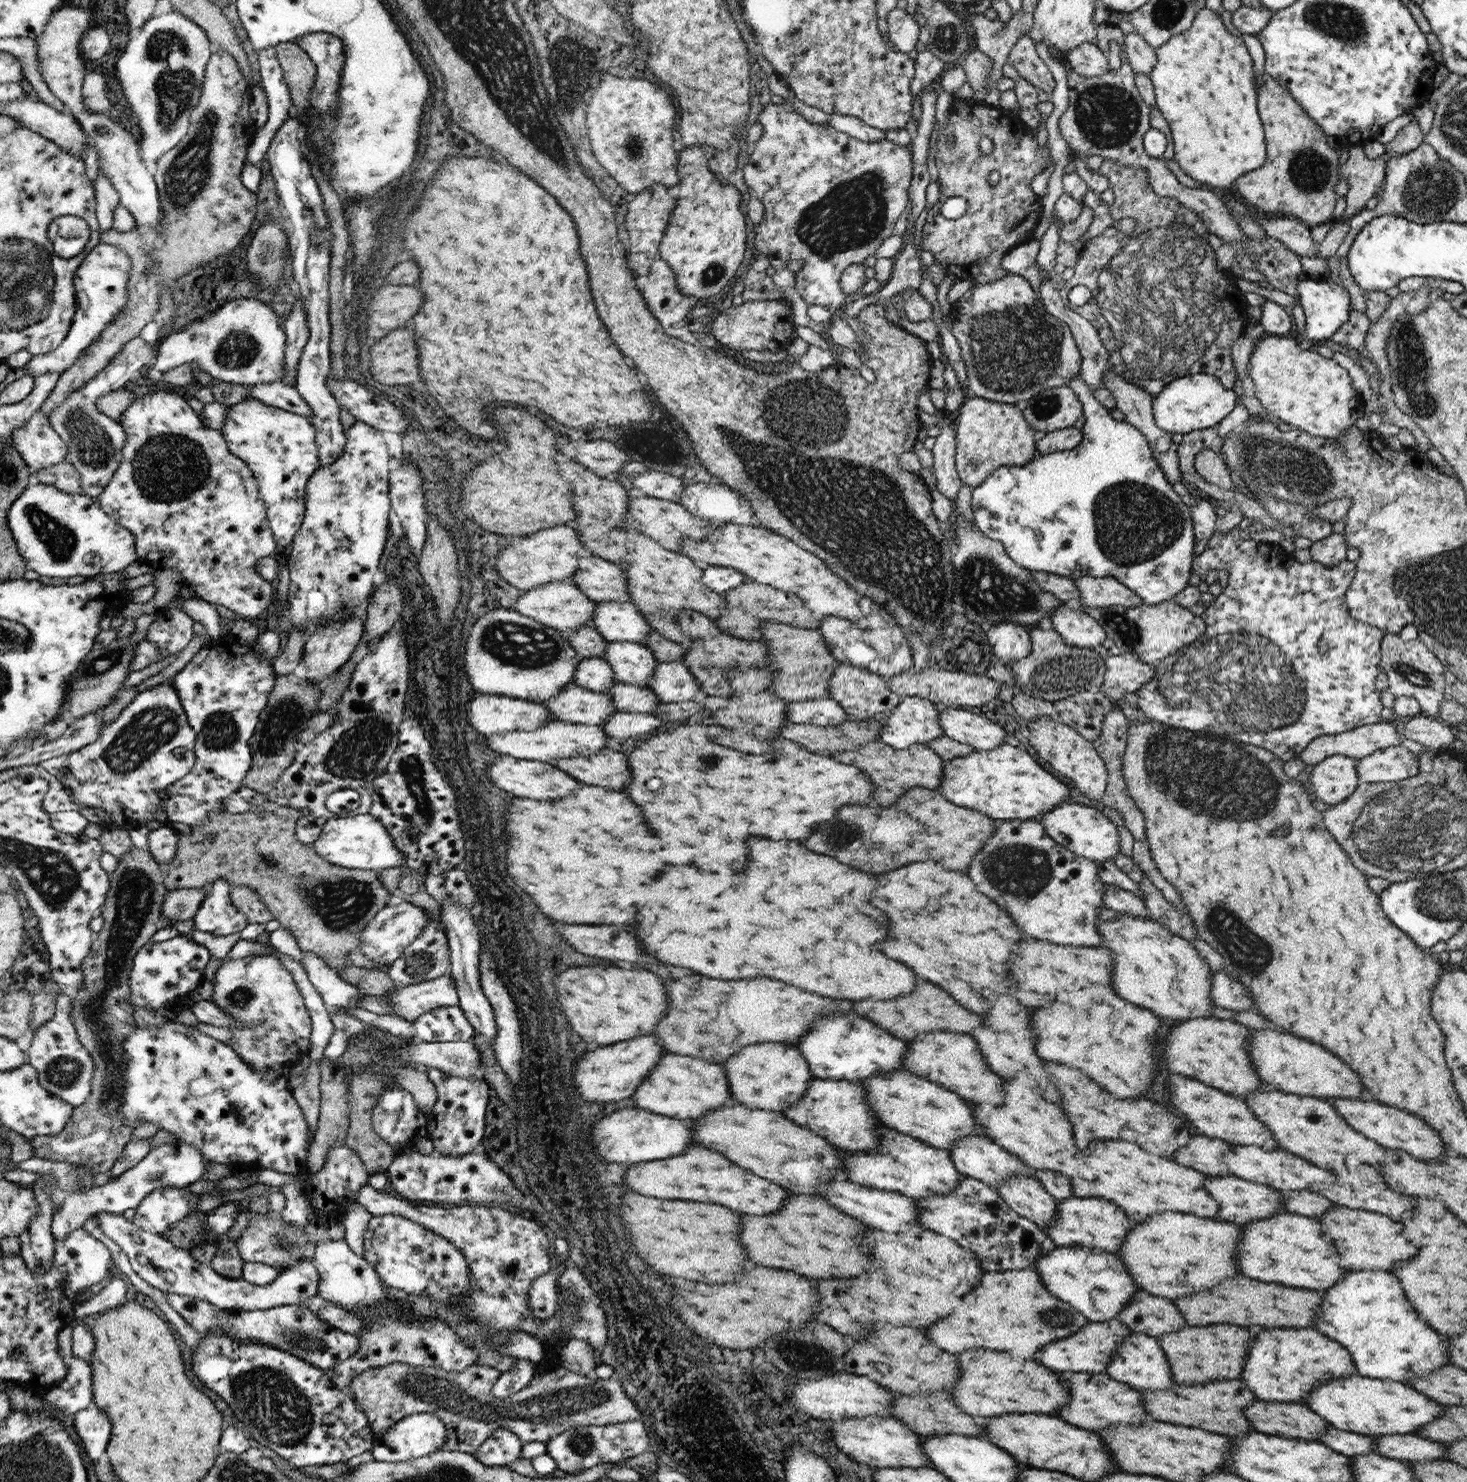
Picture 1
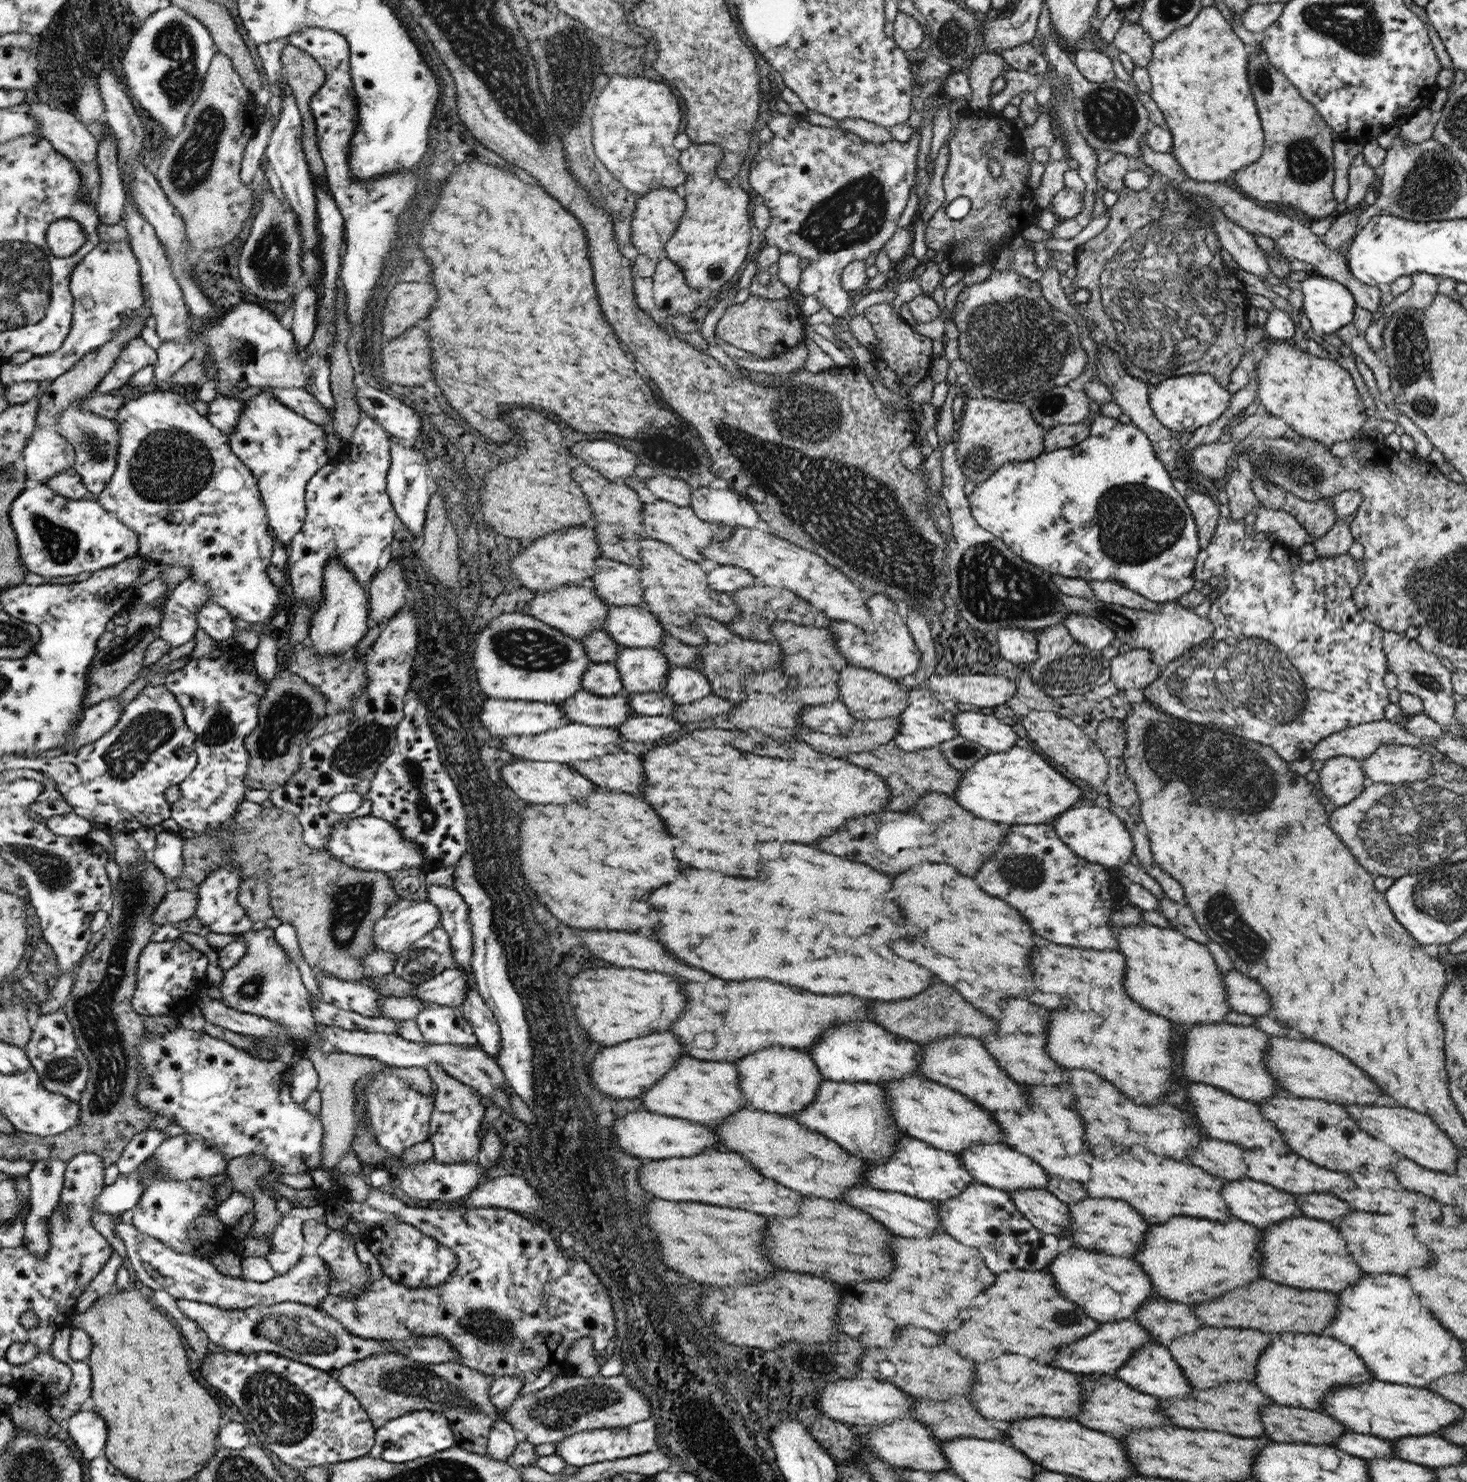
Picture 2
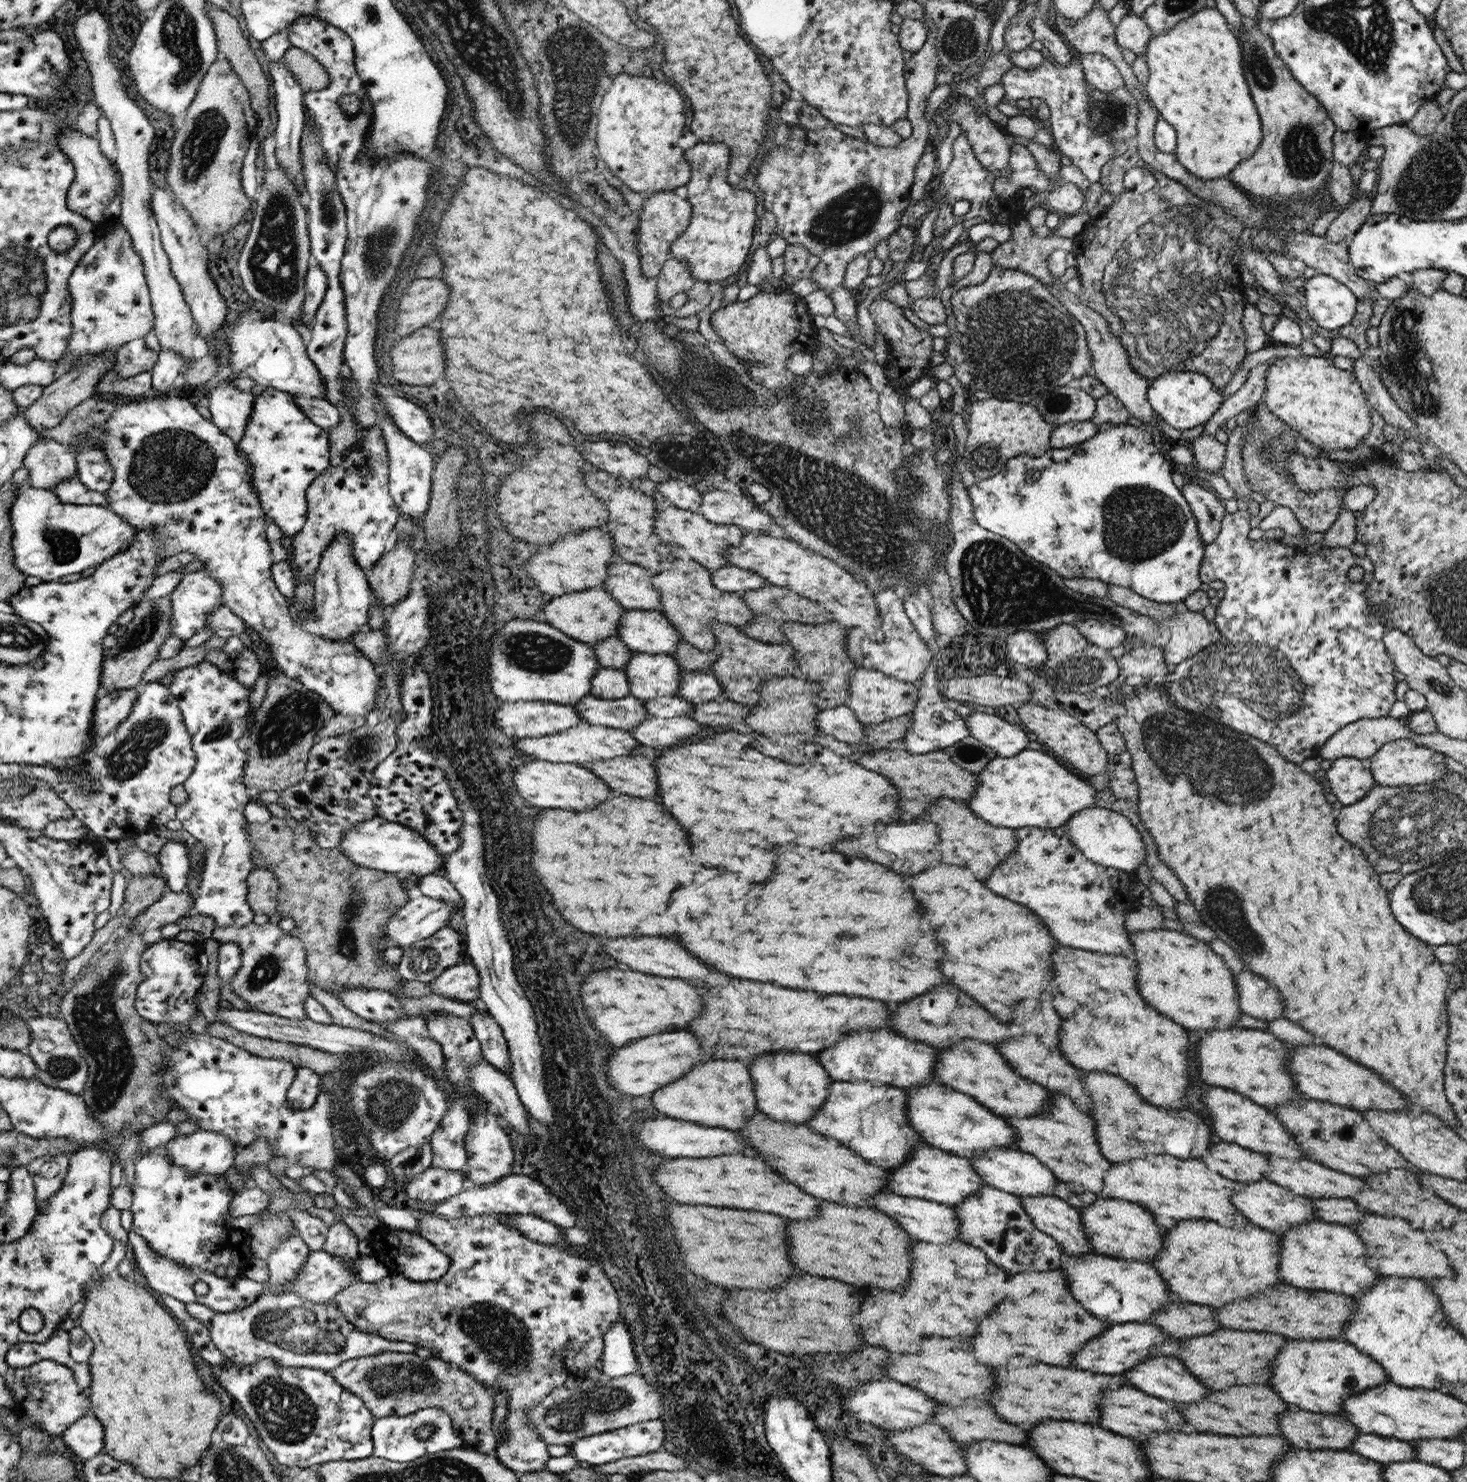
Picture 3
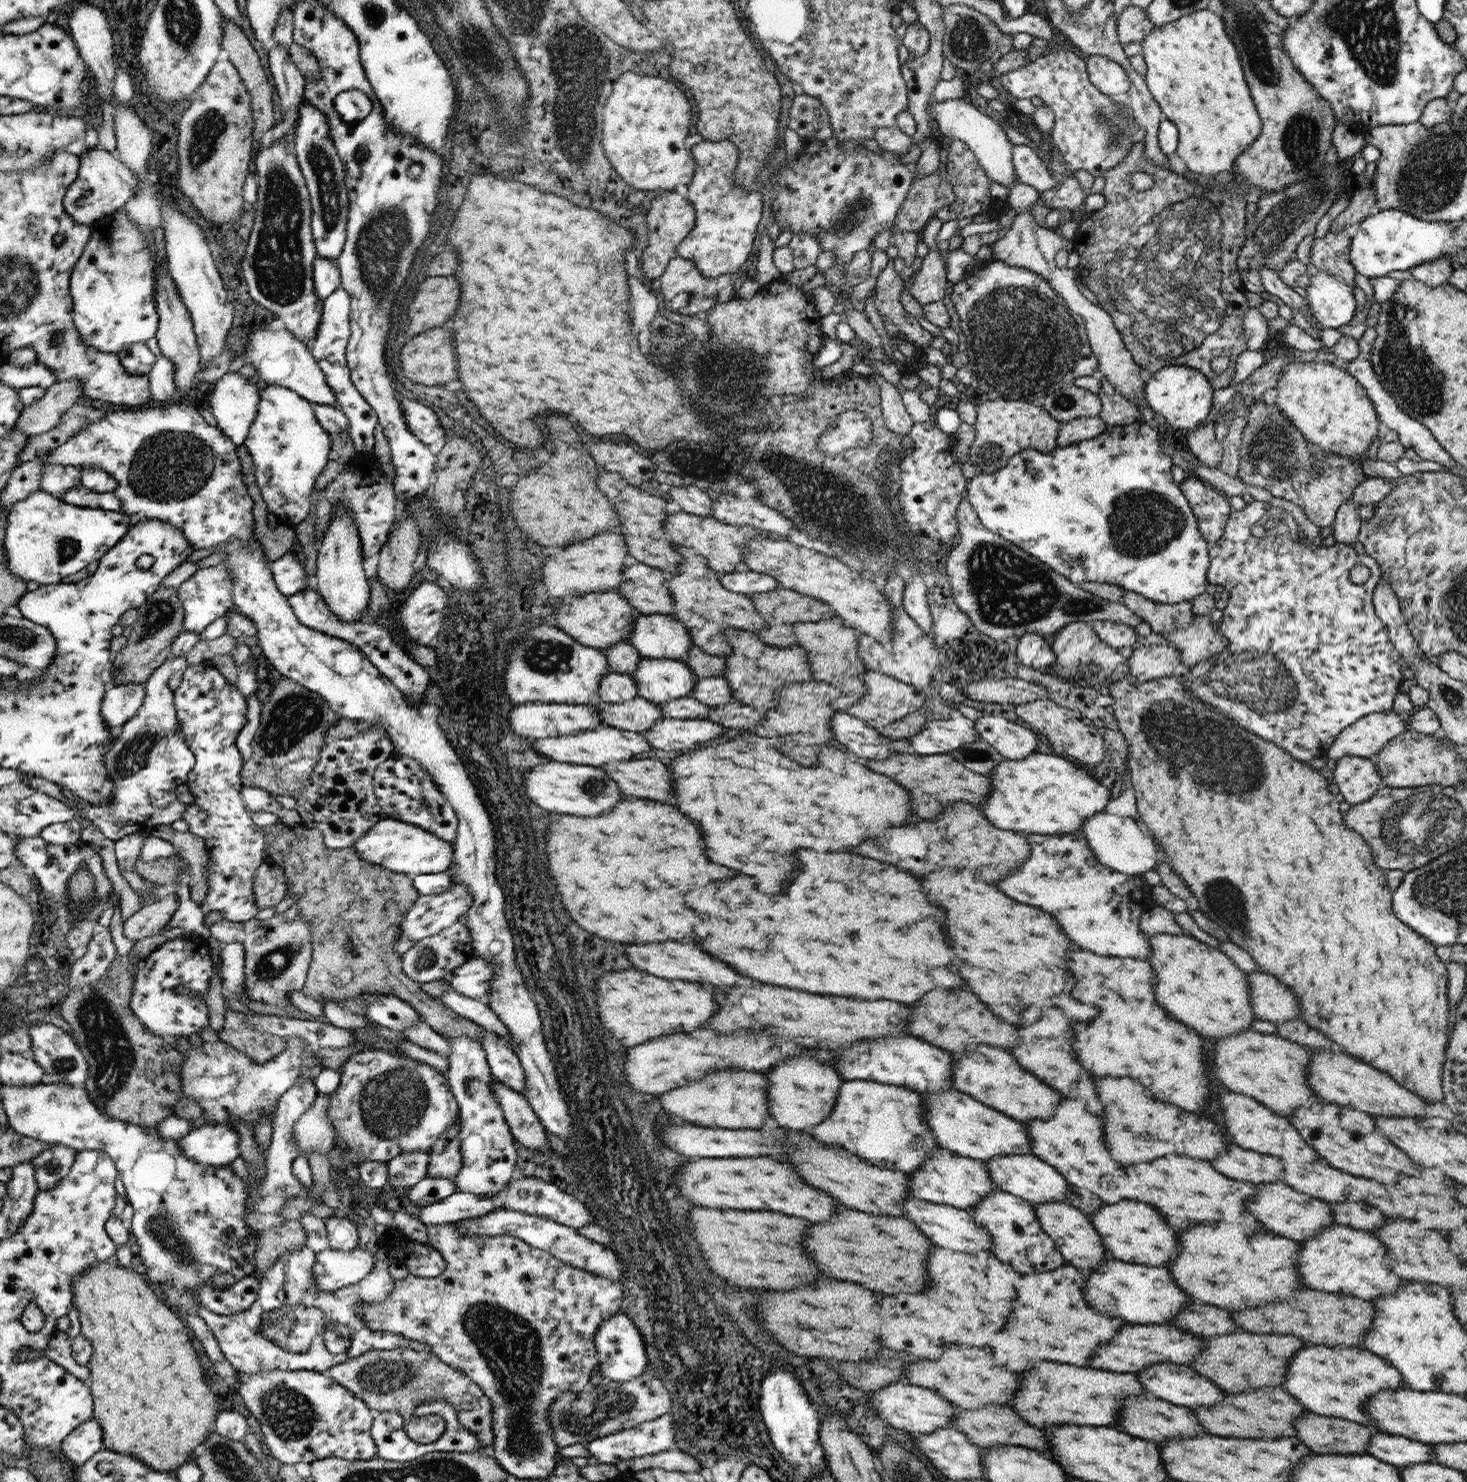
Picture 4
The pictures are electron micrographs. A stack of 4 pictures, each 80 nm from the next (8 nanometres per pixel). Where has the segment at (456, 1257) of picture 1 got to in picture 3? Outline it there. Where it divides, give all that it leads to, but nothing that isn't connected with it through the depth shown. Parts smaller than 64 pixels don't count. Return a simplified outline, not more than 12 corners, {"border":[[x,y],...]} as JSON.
{"border":[[383,1226],[375,1258],[414,1282],[438,1280],[451,1260],[419,1233]]}

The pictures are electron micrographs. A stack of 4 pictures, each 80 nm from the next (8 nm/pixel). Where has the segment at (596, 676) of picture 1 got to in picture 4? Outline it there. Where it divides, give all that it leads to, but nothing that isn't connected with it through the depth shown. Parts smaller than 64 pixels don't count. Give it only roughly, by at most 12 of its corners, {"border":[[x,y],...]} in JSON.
{"border":[[607,671],[596,700],[626,702],[639,696],[627,673]]}

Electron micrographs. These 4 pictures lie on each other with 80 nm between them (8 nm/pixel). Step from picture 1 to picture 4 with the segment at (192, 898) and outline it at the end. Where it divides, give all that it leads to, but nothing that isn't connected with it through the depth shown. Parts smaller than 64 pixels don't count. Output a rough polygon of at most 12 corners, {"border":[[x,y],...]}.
{"border":[[166,895],[125,920],[124,936],[134,943],[166,926],[178,896]]}

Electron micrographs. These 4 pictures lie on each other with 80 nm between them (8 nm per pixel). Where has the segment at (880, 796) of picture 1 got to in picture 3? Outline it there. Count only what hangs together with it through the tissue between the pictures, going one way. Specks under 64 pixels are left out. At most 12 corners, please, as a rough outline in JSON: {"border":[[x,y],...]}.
{"border":[[882,748],[856,762],[888,777],[900,808],[923,816],[939,798],[969,800],[976,774],[944,750]]}

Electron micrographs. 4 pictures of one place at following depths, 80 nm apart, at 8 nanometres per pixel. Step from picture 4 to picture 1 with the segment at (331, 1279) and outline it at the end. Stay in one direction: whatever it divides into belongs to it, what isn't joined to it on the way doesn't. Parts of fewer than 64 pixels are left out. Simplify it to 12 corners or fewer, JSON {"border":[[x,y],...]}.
{"border":[[122,1215],[98,1226],[150,1287],[214,1308],[266,1310],[317,1295],[311,1258],[255,1285]]}

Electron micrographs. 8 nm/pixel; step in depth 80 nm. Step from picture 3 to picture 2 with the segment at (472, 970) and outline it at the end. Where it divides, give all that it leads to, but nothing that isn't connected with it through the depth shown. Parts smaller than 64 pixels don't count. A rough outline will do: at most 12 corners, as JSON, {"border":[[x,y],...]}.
{"border":[[458,967],[417,984],[426,1006],[459,1007],[469,976]]}

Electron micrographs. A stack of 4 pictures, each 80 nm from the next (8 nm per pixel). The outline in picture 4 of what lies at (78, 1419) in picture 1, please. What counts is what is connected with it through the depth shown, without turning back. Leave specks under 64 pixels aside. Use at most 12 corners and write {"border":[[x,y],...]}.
{"border":[[94,1418],[63,1440],[65,1456],[85,1464],[104,1448]]}

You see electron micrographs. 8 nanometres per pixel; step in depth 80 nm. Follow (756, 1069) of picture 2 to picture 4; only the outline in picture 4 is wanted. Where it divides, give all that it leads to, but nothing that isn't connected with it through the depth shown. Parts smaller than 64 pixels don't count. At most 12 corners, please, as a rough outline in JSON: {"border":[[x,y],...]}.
{"border":[[804,1054],[764,1073],[792,1132],[830,1117],[842,1076]]}

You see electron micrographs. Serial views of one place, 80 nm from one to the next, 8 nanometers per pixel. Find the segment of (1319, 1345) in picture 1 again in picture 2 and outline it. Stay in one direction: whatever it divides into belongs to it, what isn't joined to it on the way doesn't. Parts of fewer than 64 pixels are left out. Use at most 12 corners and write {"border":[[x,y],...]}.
{"border":[[1271,1334],[1255,1385],[1278,1405],[1320,1411],[1373,1378],[1328,1335]]}

